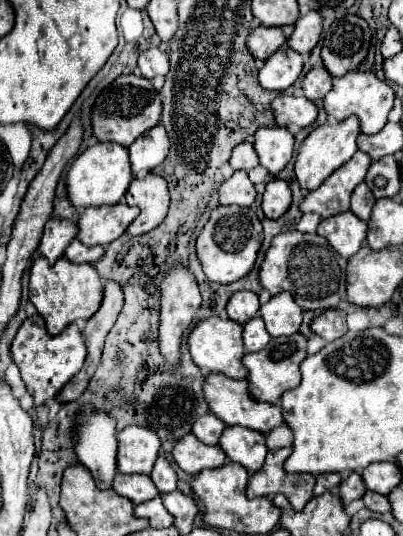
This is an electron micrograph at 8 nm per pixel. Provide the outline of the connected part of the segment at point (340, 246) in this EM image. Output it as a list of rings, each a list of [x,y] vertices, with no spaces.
[[[344,211],[322,219],[318,225],[318,235],[326,237],[344,259],[350,259],[360,251],[360,247],[366,241],[366,233],[368,225],[362,219],[358,219],[352,211]]]

